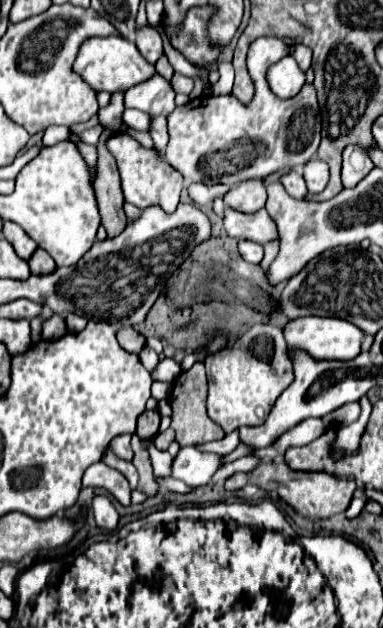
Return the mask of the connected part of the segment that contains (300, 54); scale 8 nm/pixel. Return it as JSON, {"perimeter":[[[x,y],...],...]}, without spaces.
{"perimeter":[[[293,46],[291,48],[291,56],[297,60],[297,64],[299,64],[299,68],[303,70],[303,72],[307,72],[309,68],[311,68],[311,60],[313,60],[313,52],[309,50],[309,48],[305,48],[305,46]]]}

